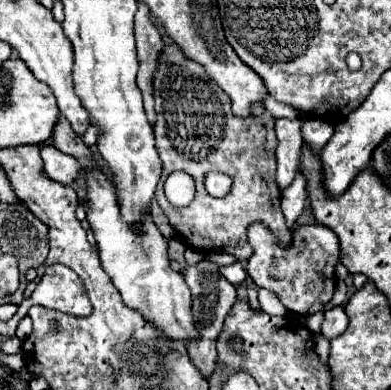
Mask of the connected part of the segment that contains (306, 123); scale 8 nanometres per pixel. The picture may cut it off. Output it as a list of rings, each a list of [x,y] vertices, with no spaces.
[[[305,118],[302,120],[301,134],[304,142],[317,155],[334,133],[334,126],[322,119]]]

